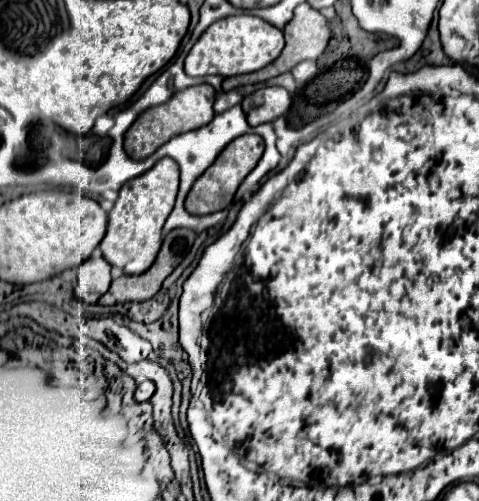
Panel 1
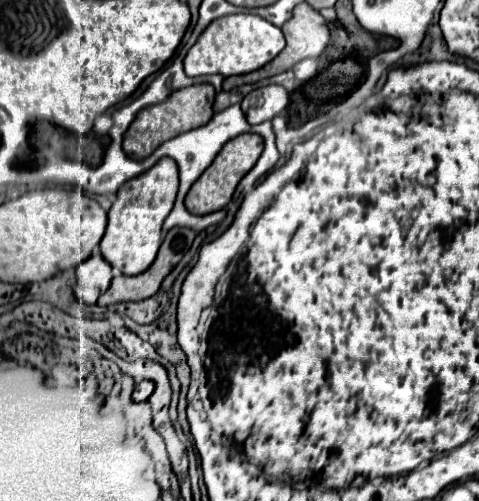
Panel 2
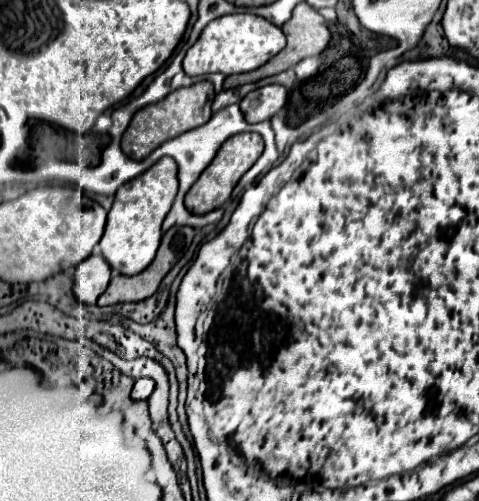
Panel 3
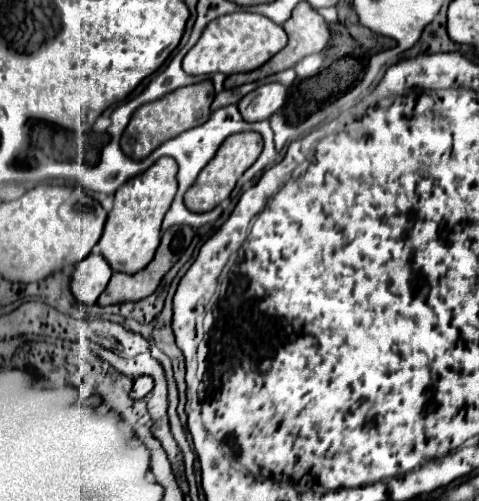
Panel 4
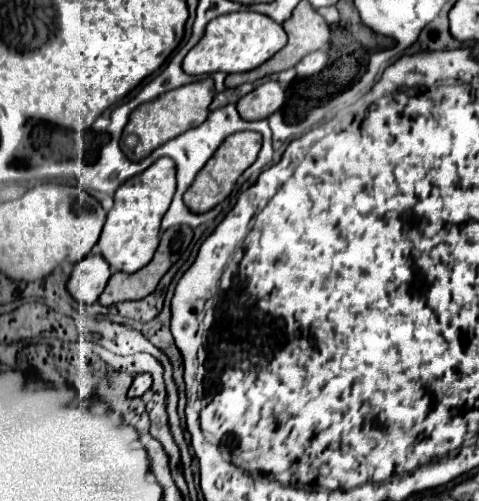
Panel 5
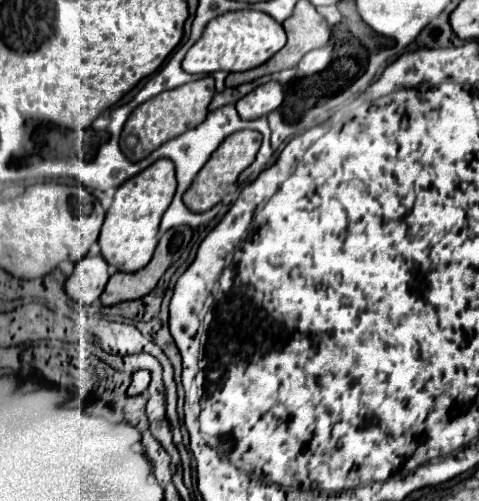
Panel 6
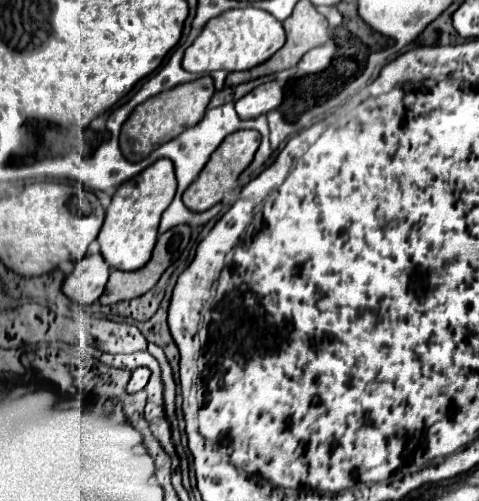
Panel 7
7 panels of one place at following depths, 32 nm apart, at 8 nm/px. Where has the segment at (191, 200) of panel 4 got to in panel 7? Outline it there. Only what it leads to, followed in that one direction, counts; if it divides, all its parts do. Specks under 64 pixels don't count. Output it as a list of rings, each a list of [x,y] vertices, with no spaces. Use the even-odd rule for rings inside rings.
[[[238,130],[230,136],[226,136],[224,142],[212,152],[210,160],[206,162],[206,166],[202,168],[198,178],[184,192],[184,204],[192,212],[204,212],[204,210],[212,208],[214,204],[218,204],[222,200],[222,196],[226,194],[226,190],[238,180],[240,172],[246,170],[248,164],[254,160],[258,146],[260,146],[260,134],[256,130]]]

